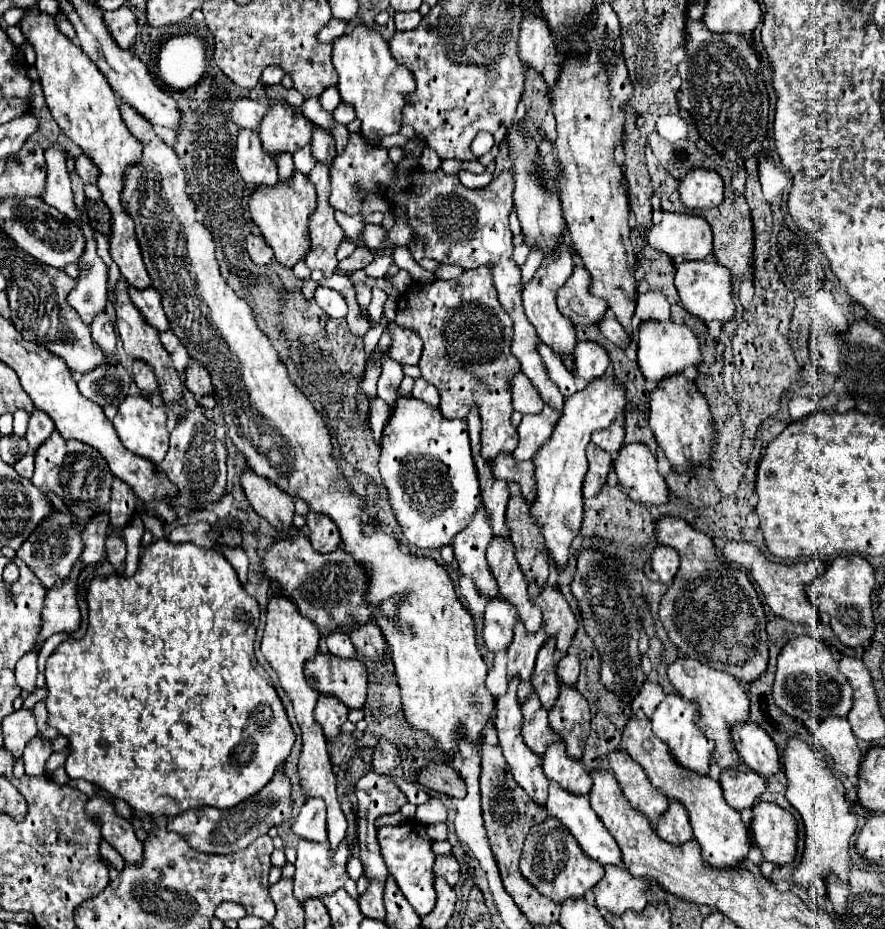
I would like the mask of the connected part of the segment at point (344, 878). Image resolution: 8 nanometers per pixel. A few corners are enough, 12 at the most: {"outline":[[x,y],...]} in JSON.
{"outline":[[298,839],[294,895],[298,901],[344,887],[358,899],[346,873],[344,839],[336,853],[326,841]]}

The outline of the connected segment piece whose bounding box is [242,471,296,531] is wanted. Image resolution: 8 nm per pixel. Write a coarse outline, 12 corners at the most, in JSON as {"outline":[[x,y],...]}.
{"outline":[[254,471],[242,475],[242,489],[272,527],[286,531],[294,499]]}

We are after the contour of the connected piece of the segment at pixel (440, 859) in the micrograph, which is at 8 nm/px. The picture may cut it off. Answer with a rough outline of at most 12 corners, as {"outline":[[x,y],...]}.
{"outline":[[452,853],[438,855],[434,873],[454,887],[460,861]]}

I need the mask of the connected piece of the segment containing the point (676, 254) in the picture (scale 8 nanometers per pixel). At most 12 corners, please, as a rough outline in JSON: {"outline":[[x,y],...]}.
{"outline":[[670,213],[648,243],[672,259],[706,259],[712,227],[696,213]]}

